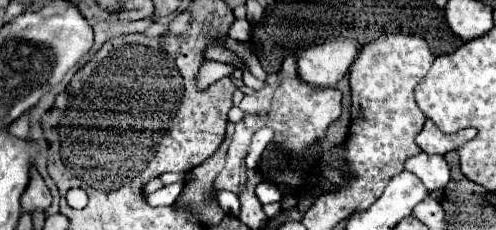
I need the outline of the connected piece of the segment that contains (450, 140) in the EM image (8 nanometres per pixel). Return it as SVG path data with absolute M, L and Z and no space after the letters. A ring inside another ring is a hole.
M427 119L423 131L415 137L415 143L425 151L425 153L439 153L445 155L447 151L455 151L459 145L471 141L477 135L477 129L461 129L461 135L447 135L439 131L439 127Z

